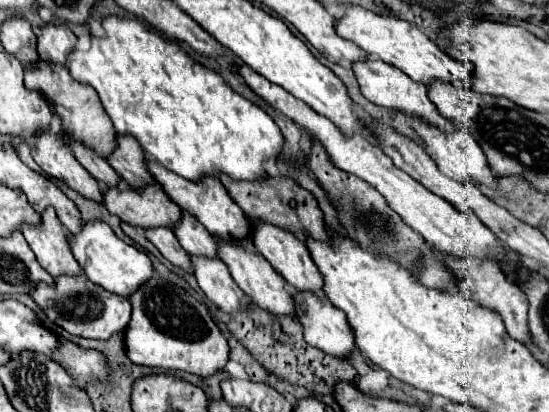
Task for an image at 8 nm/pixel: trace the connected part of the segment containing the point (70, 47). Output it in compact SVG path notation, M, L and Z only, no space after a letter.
M45 26L39 34L39 56L49 64L67 64L69 54L75 50L77 36L67 26Z

